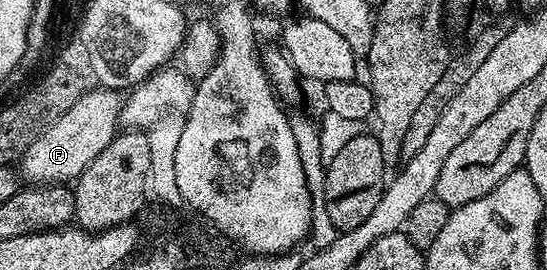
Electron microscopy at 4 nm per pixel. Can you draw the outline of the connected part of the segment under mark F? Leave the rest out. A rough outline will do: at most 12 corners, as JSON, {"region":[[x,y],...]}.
{"region":[[87,90],[19,157],[26,181],[76,181],[119,131],[120,91]]}

